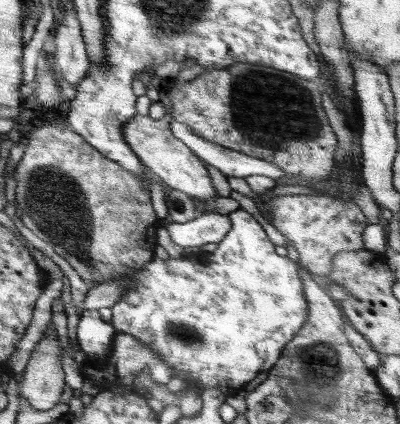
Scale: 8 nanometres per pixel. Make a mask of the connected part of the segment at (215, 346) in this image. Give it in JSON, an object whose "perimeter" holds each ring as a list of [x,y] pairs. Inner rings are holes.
{"perimeter":[[[232,205],[228,216],[232,223],[231,229],[225,234],[223,241],[218,243],[218,247],[216,251],[211,254],[208,263],[199,263],[199,265],[197,265],[186,257],[162,260],[155,256],[149,263],[137,269],[135,273],[119,275],[119,277],[116,278],[117,280],[127,278],[127,289],[125,289],[125,293],[119,297],[119,301],[111,307],[112,319],[110,322],[110,325],[117,333],[123,332],[131,334],[139,338],[145,346],[149,344],[151,348],[155,348],[155,352],[171,366],[173,375],[177,376],[177,374],[181,372],[187,372],[187,374],[189,374],[189,381],[191,381],[192,384],[195,381],[200,383],[200,391],[207,388],[219,388],[219,390],[223,390],[225,397],[237,393],[240,389],[244,389],[246,383],[249,383],[251,379],[255,379],[259,372],[271,369],[279,359],[285,344],[291,341],[291,338],[295,337],[295,334],[303,328],[304,322],[308,319],[307,317],[309,315],[307,300],[305,300],[305,294],[303,293],[303,280],[301,280],[301,276],[299,276],[299,265],[297,265],[297,262],[289,260],[287,256],[278,255],[275,252],[274,244],[267,238],[267,234],[265,234],[259,222],[243,208]]]}

